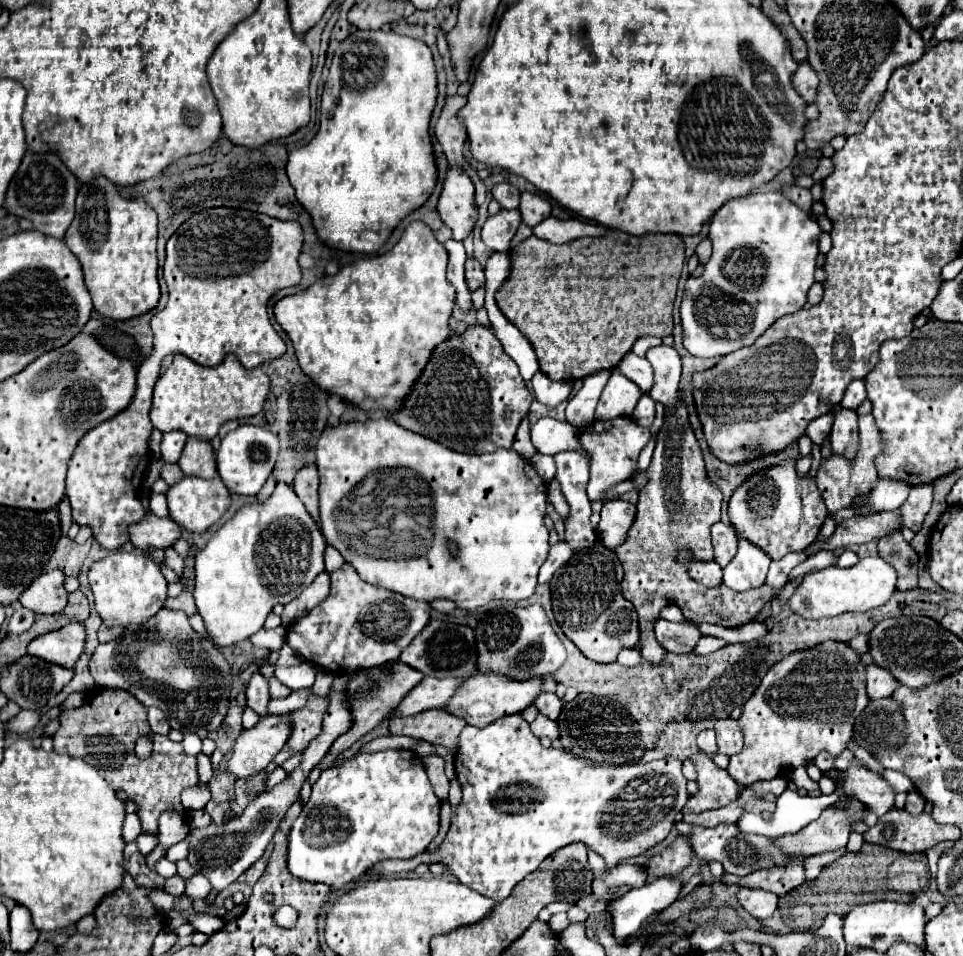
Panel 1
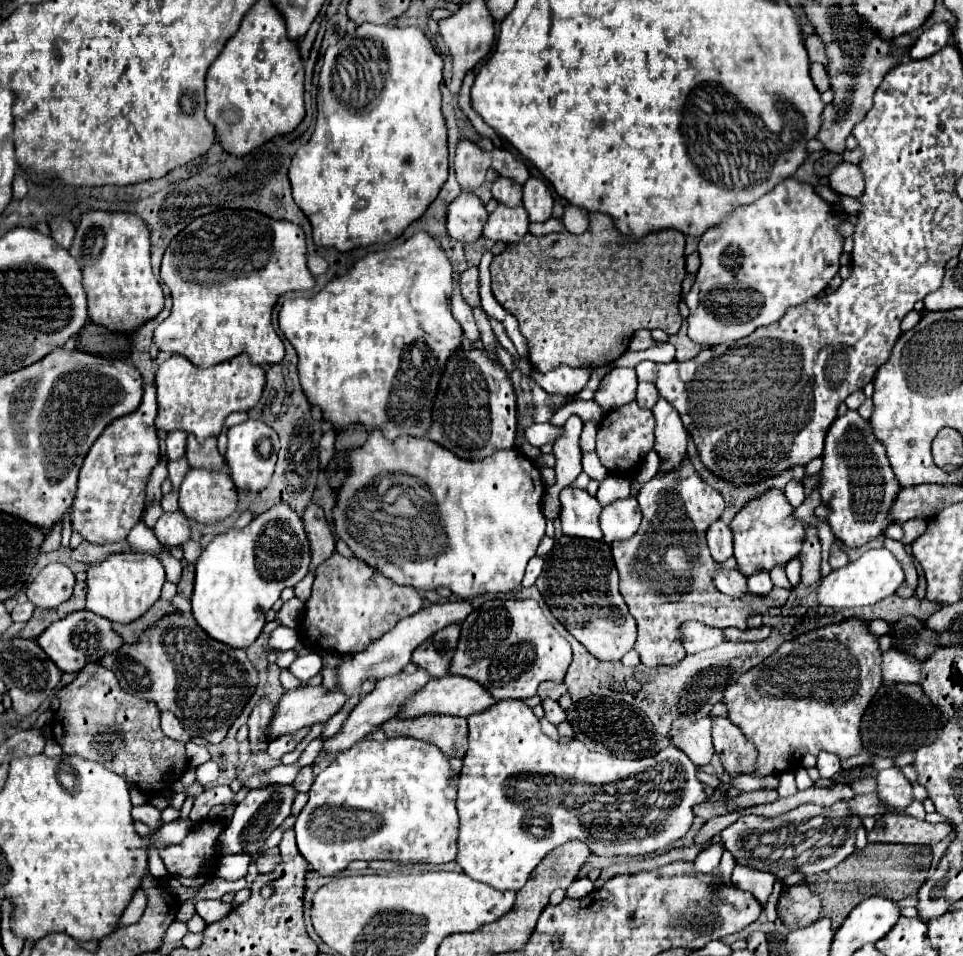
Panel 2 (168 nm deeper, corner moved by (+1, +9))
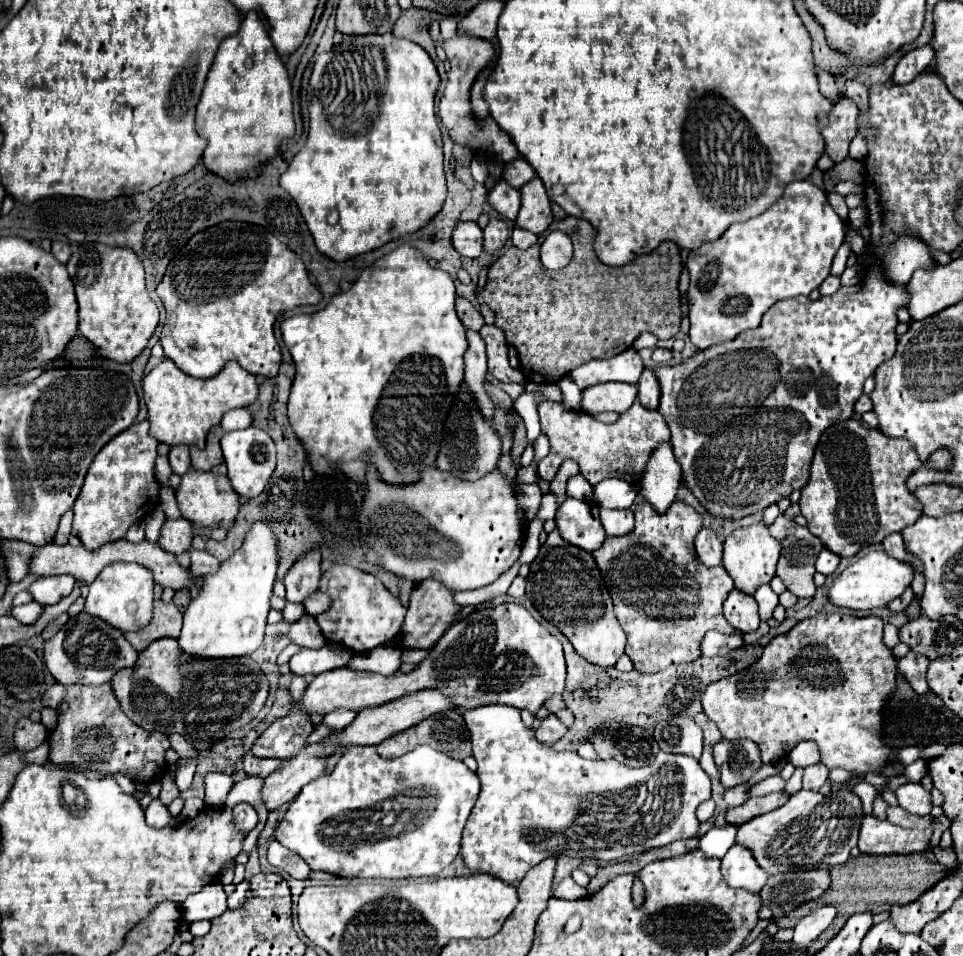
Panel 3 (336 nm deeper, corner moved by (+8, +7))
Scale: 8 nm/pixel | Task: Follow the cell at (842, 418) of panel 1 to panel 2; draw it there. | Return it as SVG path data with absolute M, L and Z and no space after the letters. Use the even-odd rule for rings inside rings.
M855 410L839 416L827 432L823 468L817 488L823 496L823 504L829 508L827 524L831 526L831 532L849 548L859 548L879 538L891 524L889 512L901 484L891 472L883 444L875 440L871 424Z

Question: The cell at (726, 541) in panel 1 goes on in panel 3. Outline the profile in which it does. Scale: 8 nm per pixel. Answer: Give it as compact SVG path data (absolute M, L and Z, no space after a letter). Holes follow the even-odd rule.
M702 528L698 532L696 554L704 566L718 566L722 562L722 542L714 530Z

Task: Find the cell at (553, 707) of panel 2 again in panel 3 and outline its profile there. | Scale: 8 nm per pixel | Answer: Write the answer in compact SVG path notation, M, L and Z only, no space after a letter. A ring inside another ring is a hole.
M548 714L540 728L536 728L536 738L540 738L540 742L544 744L554 744L556 740L560 740L566 732L566 726L556 718L556 714Z

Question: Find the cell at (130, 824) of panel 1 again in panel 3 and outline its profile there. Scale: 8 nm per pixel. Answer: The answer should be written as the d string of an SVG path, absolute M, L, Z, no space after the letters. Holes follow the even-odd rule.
M152 800L144 814L146 814L146 824L154 828L164 828L172 820L172 816L168 814L168 808L160 800Z

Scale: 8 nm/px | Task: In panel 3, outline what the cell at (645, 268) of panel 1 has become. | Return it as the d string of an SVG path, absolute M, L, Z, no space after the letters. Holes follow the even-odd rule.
M568 216L566 220L554 222L542 238L546 238L552 230L562 230L572 238L574 256L570 264L558 272L550 272L540 262L540 242L530 246L528 250L520 250L516 246L506 248L506 252L490 266L488 284L476 296L478 302L486 302L496 312L496 326L504 330L508 344L512 344L520 358L520 370L528 378L528 382L536 384L554 384L562 376L566 376L576 366L586 364L594 358L610 358L626 348L642 332L652 332L658 340L674 338L680 330L680 290L678 276L682 272L680 250L674 242L662 242L650 254L642 254L634 258L626 266L606 266L596 256L592 242L596 238L596 230L590 222Z

